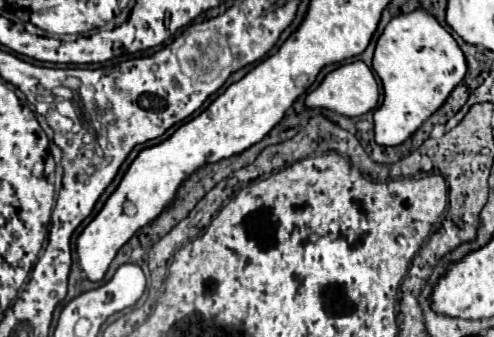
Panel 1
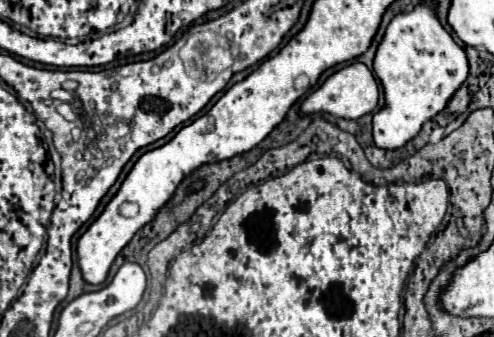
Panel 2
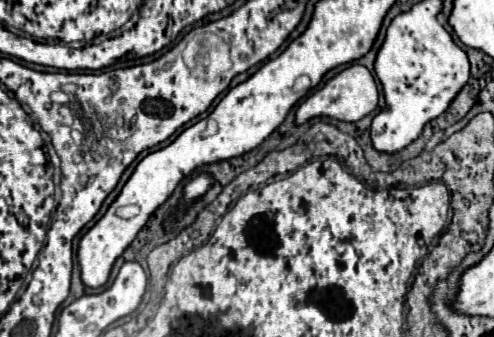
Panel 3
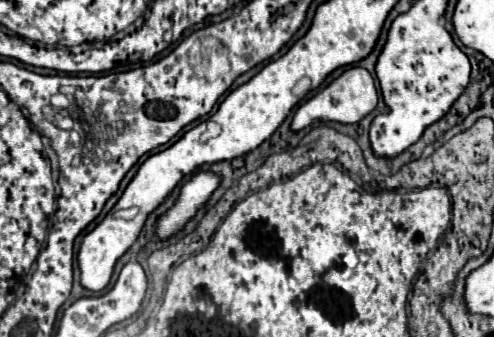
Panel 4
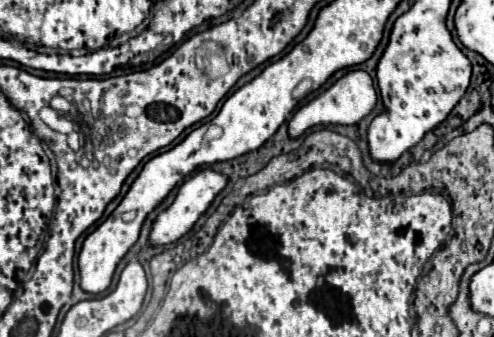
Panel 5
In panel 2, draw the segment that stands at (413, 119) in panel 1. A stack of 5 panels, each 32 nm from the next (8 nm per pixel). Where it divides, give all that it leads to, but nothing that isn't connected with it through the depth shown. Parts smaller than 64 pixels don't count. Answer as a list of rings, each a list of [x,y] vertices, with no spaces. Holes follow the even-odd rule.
[[[418,4],[412,12],[402,12],[398,16],[394,16],[392,22],[388,24],[384,38],[378,44],[378,50],[374,56],[374,72],[382,82],[384,98],[386,98],[384,108],[380,108],[374,114],[374,122],[372,122],[374,142],[378,148],[400,148],[420,132],[420,128],[426,120],[436,116],[446,106],[450,96],[456,92],[456,88],[468,76],[468,60],[466,60],[464,50],[442,28],[434,10],[426,4]]]

